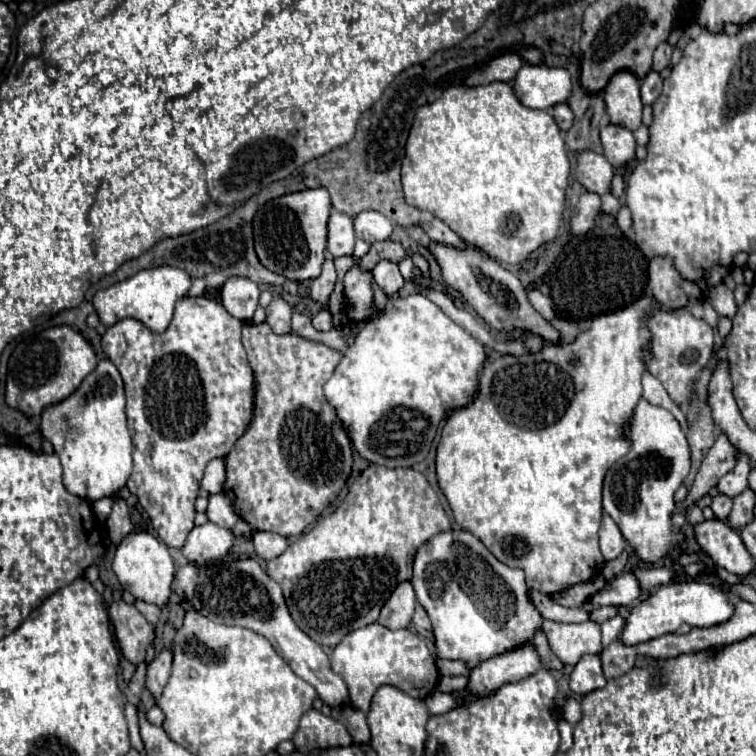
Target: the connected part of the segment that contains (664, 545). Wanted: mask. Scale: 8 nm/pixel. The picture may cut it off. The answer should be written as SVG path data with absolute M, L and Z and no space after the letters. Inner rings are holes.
M645 399L633 409L623 435L631 441L625 457L615 461L603 481L603 513L607 513L621 529L623 537L645 563L663 559L673 545L685 547L685 535L671 531L673 495L683 483L691 467L691 451L685 431L677 419L663 407L655 407Z

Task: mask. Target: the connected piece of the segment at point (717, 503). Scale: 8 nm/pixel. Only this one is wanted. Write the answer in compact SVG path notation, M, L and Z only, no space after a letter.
M721 493L717 497L713 497L713 501L711 501L711 509L717 519L727 519L731 513L731 505L733 505L733 499L727 495L721 495Z

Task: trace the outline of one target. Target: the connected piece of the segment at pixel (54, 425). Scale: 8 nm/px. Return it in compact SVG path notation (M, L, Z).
M103 359L79 389L65 401L47 407L41 415L41 433L55 447L63 465L63 485L87 501L117 495L133 471L133 443L125 419L125 389L117 367Z

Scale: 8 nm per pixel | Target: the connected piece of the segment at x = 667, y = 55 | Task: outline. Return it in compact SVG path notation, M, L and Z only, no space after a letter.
M661 43L661 47L657 47L657 51L655 51L655 55L653 55L653 71L661 71L661 69L665 69L667 65L669 65L669 59L671 59L671 53L673 53L673 45L669 45L669 43Z

